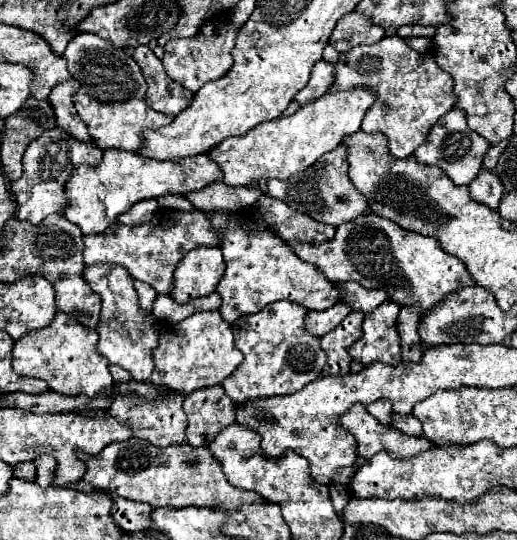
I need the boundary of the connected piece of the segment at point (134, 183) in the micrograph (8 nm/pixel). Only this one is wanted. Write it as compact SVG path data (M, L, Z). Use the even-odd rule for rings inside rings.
M106 150L100 164L84 164L74 170L66 182L68 204L62 210L62 216L80 226L84 234L102 234L110 224L116 222L122 212L126 212L138 200L158 198L164 194L188 194L212 182L222 182L222 172L218 164L212 162L206 154L190 156L180 162L160 162L142 158L136 152Z

